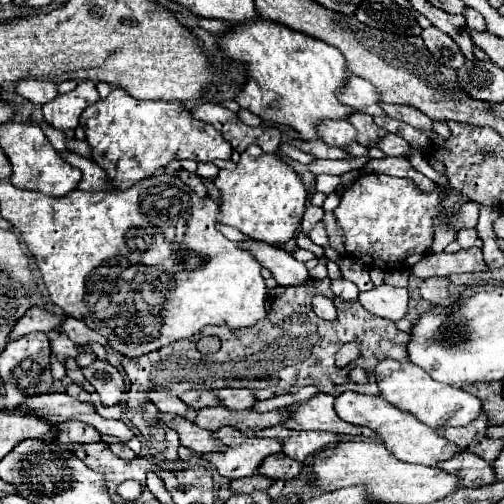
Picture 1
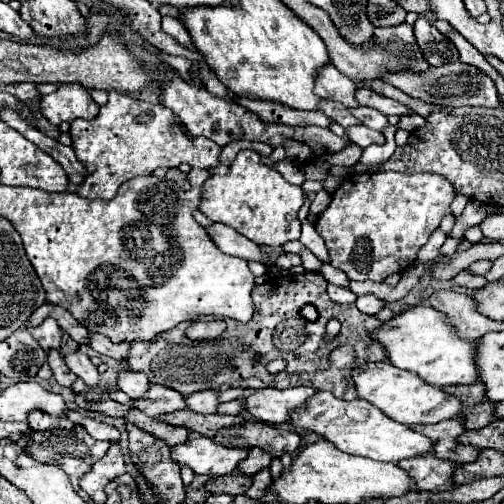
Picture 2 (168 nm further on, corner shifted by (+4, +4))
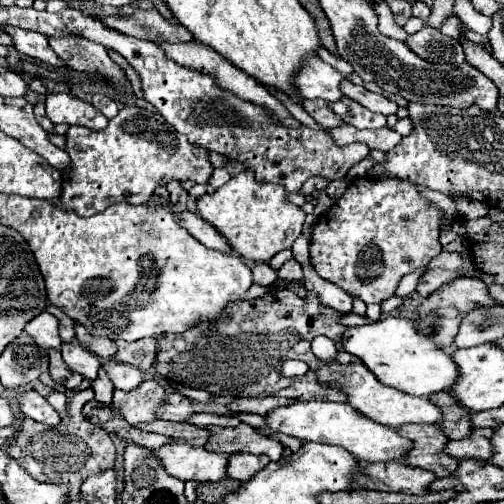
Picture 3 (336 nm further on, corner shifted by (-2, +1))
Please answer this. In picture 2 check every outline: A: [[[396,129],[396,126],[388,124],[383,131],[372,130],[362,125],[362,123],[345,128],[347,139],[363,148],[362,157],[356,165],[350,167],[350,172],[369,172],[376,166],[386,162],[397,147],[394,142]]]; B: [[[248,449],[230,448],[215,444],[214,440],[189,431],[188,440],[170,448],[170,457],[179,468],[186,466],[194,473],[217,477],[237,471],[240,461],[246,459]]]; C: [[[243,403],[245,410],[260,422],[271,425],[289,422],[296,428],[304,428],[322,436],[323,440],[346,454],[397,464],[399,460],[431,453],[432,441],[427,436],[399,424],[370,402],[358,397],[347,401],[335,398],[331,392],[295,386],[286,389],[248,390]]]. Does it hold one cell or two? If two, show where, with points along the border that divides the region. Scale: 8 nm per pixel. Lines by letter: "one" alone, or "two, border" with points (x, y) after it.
A: two, border (383, 131), (385, 137), (383, 144), (366, 146), (363, 149)
B: one
C: two, border (317, 392), (289, 414), (289, 421)

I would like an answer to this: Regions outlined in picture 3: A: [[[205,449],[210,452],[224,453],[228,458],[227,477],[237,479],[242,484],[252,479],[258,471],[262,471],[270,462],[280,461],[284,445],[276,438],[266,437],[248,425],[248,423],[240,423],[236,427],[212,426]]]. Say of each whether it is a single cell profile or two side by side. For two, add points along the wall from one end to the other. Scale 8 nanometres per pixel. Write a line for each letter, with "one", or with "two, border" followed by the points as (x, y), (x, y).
A: two, border (229, 456), (236, 452), (252, 452), (254, 454), (265, 454), (270, 461)

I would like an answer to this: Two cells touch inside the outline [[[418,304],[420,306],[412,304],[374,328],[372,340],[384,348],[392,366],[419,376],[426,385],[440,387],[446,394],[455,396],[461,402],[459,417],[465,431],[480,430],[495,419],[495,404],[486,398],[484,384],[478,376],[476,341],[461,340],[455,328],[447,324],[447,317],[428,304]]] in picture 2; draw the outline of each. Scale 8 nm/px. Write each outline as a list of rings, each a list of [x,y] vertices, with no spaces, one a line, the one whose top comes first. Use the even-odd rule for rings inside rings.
[[[423,302],[412,304],[387,322],[374,328],[371,337],[387,354],[390,364],[402,371],[408,371],[429,386],[466,385],[477,382],[478,367],[475,364],[476,341],[461,340],[453,326],[447,324],[447,317]]]
[[[480,379],[472,384],[443,386],[441,390],[461,402],[459,417],[465,431],[480,430],[495,419],[495,404],[486,398],[485,387]]]

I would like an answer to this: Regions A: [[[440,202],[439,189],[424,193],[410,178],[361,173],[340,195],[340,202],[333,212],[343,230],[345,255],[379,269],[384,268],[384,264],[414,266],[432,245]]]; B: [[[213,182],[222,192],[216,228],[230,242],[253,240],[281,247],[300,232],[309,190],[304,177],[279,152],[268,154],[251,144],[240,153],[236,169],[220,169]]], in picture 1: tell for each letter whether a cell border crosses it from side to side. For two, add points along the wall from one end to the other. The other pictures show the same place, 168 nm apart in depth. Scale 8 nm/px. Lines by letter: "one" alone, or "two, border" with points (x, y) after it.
A: one
B: two, border (219, 223), (232, 225), (252, 239)

